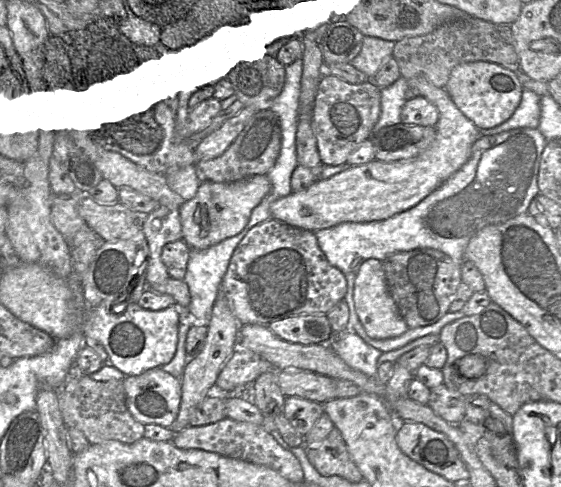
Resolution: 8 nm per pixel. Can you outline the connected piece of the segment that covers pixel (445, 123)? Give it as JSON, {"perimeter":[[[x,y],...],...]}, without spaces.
{"perimeter":[[[421,76],[411,78],[407,82],[410,89],[425,97],[438,110],[438,120],[435,125],[436,135],[432,144],[410,159],[394,162],[382,162],[374,159],[362,165],[345,165],[343,171],[330,178],[319,178],[306,190],[292,192],[274,201],[270,206],[273,219],[313,232],[345,222],[367,223],[386,220],[417,205],[464,165],[470,156],[473,144],[480,137],[480,130],[458,110],[445,88],[436,87]]]}

